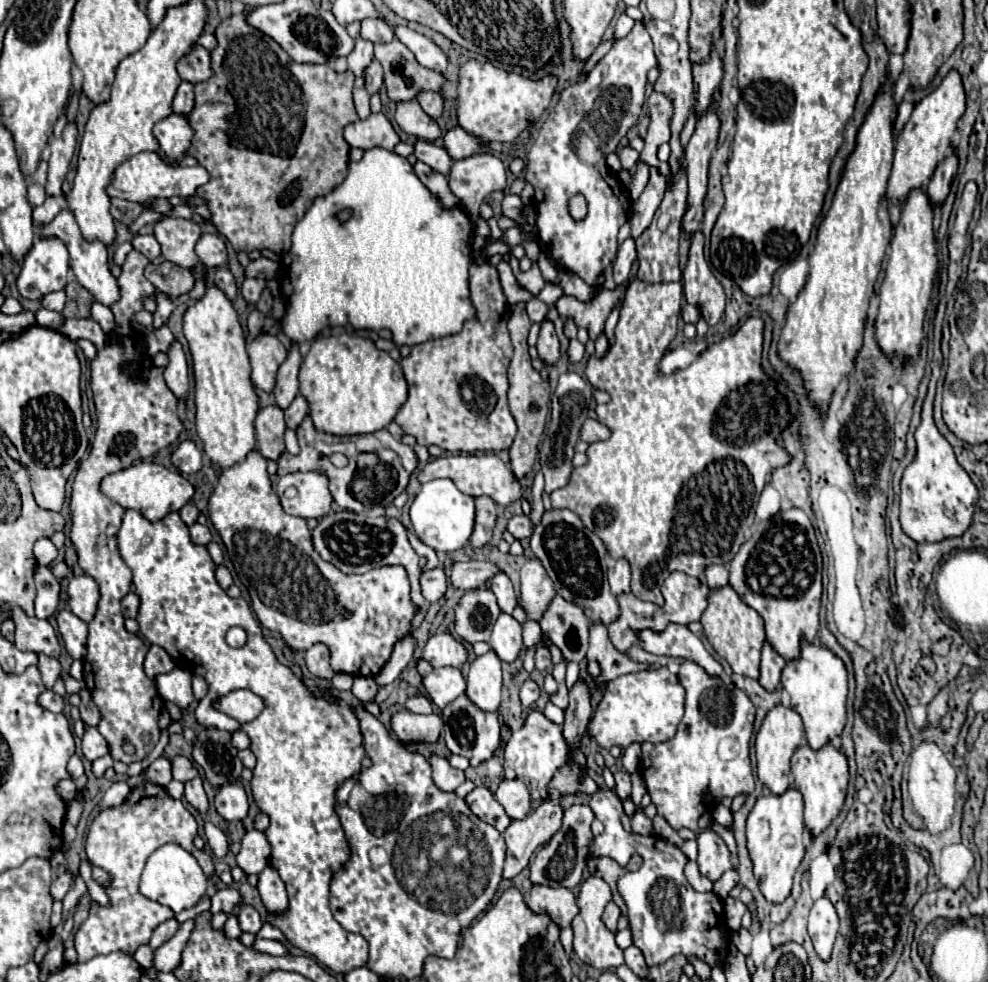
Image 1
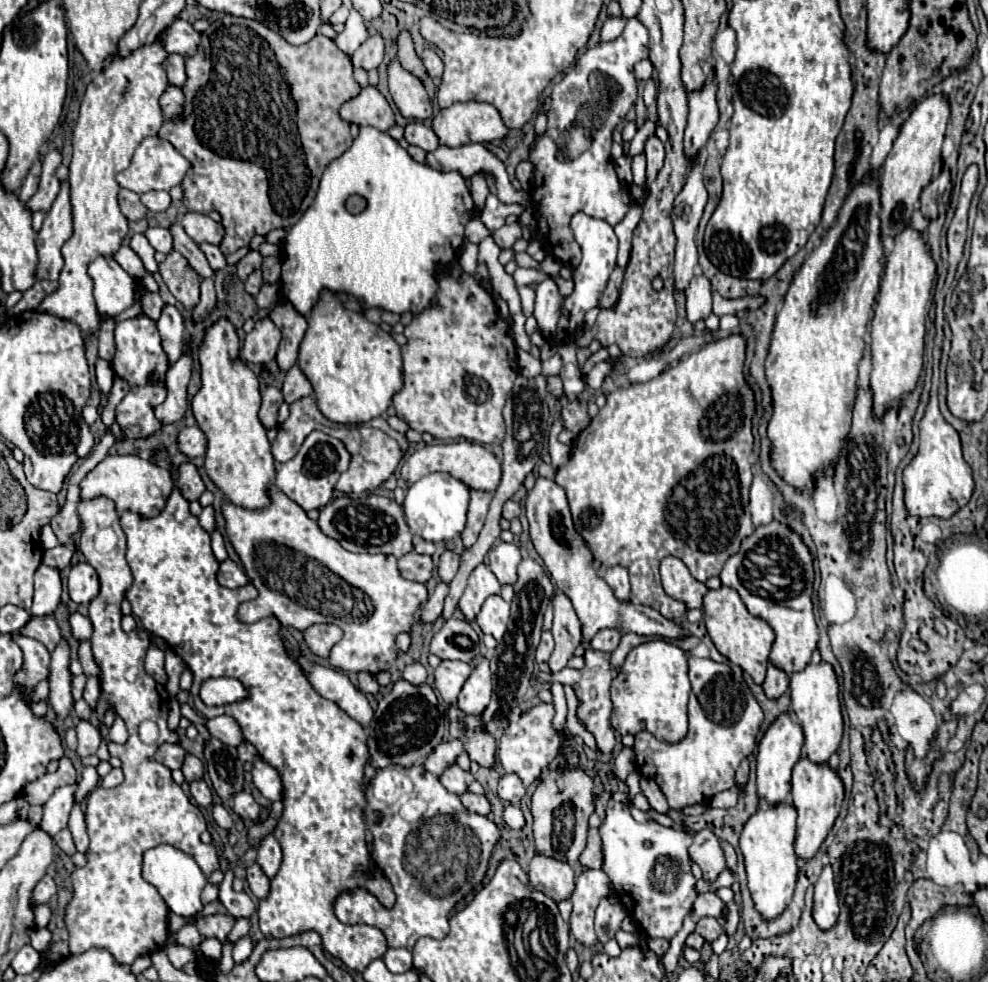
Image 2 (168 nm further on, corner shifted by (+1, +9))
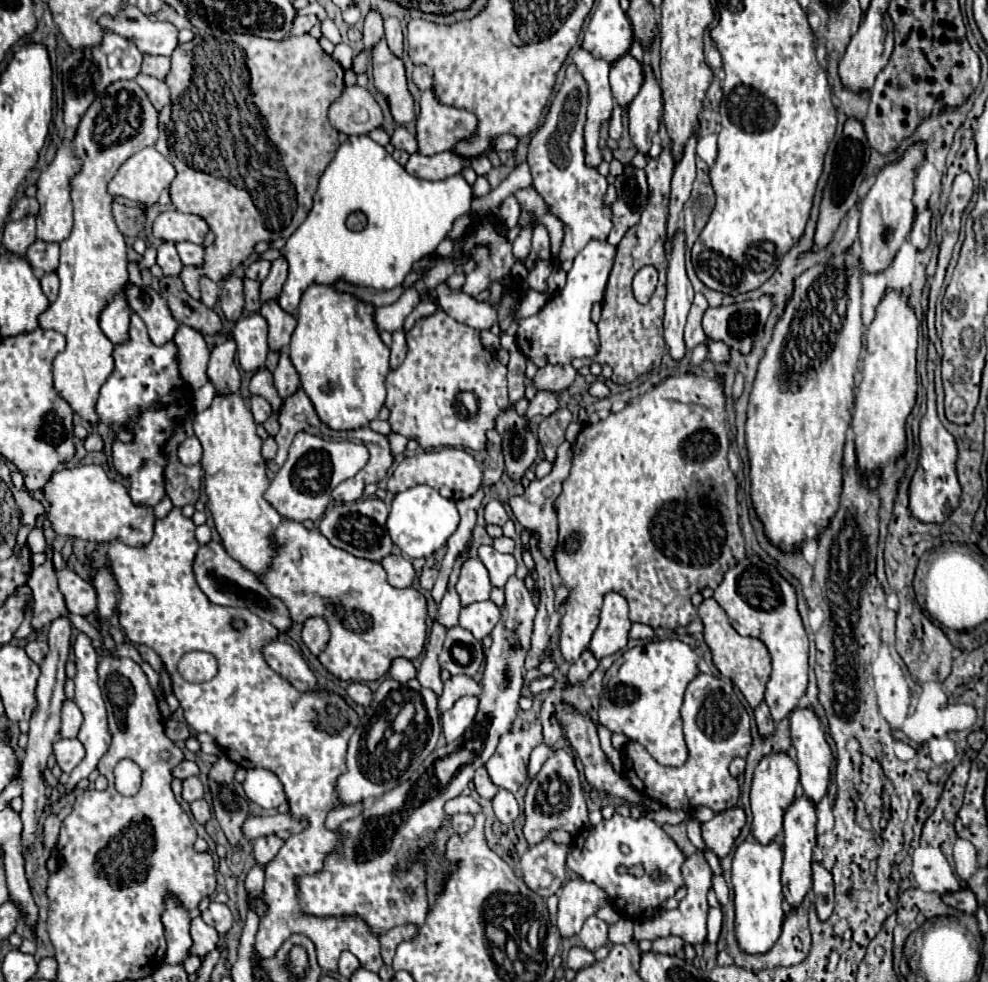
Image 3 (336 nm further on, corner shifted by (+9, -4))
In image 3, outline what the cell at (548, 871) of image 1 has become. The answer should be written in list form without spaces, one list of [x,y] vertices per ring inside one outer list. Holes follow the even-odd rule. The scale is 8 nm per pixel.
[[[565,749],[553,751],[543,763],[541,771],[529,783],[525,795],[525,817],[523,833],[529,845],[539,843],[539,839],[545,839],[553,829],[563,829],[571,835],[577,835],[587,825],[587,803],[579,783],[579,773],[573,763],[573,755]]]

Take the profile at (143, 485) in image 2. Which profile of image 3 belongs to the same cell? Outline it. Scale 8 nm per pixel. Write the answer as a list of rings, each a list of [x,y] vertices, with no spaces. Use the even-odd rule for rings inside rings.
[[[79,465],[55,471],[43,487],[43,495],[49,503],[45,517],[51,521],[57,535],[97,543],[119,539],[129,547],[147,545],[153,537],[153,509],[133,505],[127,489],[121,483],[111,481],[101,465]]]

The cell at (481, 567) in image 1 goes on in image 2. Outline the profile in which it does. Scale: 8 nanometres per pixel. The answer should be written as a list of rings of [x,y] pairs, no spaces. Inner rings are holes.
[[[445,550],[441,554],[441,558],[439,558],[439,576],[441,576],[441,580],[445,584],[449,584],[453,580],[453,576],[457,574],[457,570],[459,570],[459,558],[461,558],[461,554],[449,552],[449,550]]]

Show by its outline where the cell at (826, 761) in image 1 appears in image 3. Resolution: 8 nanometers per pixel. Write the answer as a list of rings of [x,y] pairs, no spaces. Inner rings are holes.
[[[807,797],[795,799],[785,813],[783,829],[783,895],[791,909],[797,909],[811,889],[811,857],[815,847],[815,805]]]

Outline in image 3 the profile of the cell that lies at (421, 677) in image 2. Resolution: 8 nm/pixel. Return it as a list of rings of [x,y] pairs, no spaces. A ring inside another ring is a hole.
[[[397,657],[391,661],[391,667],[389,667],[389,677],[399,681],[399,683],[407,683],[407,679],[413,679],[417,675],[413,663],[405,657]]]

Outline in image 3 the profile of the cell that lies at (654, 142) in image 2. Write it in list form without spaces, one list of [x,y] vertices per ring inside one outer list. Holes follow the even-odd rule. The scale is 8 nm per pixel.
[[[643,63],[643,73],[645,73],[645,83],[639,95],[631,101],[627,115],[629,115],[631,139],[635,147],[647,155],[651,147],[651,137],[653,133],[657,133],[659,123],[661,123],[663,99],[661,99],[659,81],[655,79],[651,65]]]

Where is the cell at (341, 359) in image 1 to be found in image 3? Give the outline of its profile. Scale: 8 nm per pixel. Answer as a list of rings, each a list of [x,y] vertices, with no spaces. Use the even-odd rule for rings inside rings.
[[[315,283],[301,295],[289,357],[321,421],[337,431],[367,427],[385,403],[389,347],[379,337],[373,311],[371,303],[339,293],[331,285]]]

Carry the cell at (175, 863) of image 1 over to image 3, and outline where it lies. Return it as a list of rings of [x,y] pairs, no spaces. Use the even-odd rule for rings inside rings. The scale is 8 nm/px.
[[[167,899],[167,911],[163,913],[163,925],[165,925],[165,935],[167,935],[167,953],[165,953],[165,963],[177,965],[183,963],[189,957],[189,949],[193,945],[191,935],[189,935],[189,915],[175,903],[173,899]]]

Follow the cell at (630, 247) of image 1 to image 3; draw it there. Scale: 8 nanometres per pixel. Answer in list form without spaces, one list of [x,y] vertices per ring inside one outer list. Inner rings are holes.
[[[631,163],[625,165],[623,173],[615,177],[617,201],[611,205],[613,213],[613,231],[609,233],[609,243],[617,245],[625,231],[639,221],[643,207],[647,205],[647,177],[643,169],[633,167]]]

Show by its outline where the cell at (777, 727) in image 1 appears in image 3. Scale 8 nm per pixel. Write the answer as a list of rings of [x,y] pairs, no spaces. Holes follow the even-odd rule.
[[[777,753],[763,757],[761,763],[755,769],[753,785],[751,785],[751,811],[753,811],[753,837],[761,845],[769,845],[777,839],[777,835],[783,831],[783,815],[787,807],[795,801],[795,789],[799,783],[799,769],[795,761],[787,753]]]

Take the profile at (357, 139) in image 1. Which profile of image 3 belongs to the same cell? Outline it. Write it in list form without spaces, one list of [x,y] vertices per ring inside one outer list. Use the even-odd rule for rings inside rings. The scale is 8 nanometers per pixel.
[[[359,85],[345,87],[339,99],[335,99],[329,107],[329,123],[345,135],[367,135],[369,131],[381,127],[381,121],[383,121],[381,107],[373,99],[373,95]],[[359,109],[367,111],[367,121],[363,123],[351,119],[351,115]]]

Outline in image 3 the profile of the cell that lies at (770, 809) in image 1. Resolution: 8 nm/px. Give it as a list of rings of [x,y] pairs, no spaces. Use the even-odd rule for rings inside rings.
[[[743,841],[733,855],[731,883],[735,885],[735,937],[747,955],[767,953],[779,939],[783,925],[783,893],[781,893],[781,861],[783,851],[777,841],[763,847],[757,841]]]

